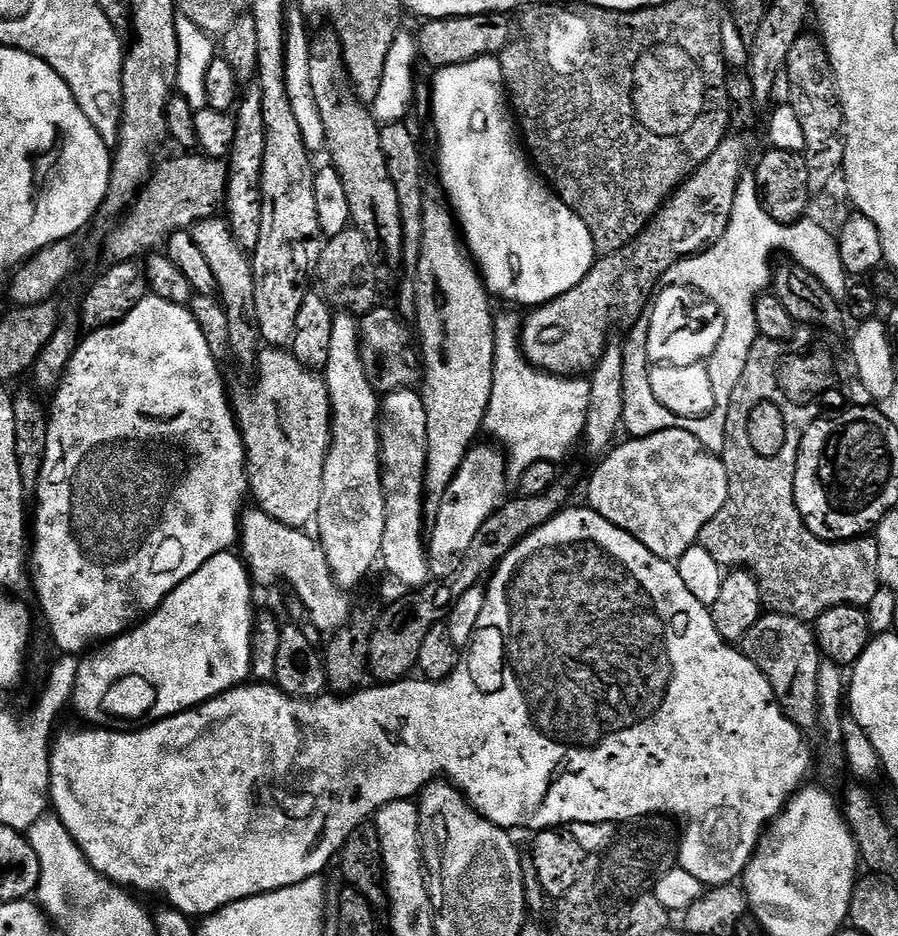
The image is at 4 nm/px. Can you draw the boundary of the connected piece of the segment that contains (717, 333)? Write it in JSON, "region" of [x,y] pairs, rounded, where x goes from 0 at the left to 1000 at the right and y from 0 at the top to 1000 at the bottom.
{"region":[[[766,306],[737,308],[729,321],[731,325],[727,331],[724,331],[725,346],[720,359],[723,384],[734,390],[746,390],[755,393],[768,392],[788,384],[800,369],[806,354],[806,335],[798,325]]]}

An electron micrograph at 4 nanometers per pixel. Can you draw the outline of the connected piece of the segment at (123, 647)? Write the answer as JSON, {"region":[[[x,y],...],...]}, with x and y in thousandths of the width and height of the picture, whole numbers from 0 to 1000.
{"region":[[[257,589],[244,590],[238,596],[234,596],[212,618],[207,618],[193,632],[184,639],[178,649],[164,660],[157,661],[146,673],[135,676],[128,683],[121,683],[115,690],[108,691],[104,701],[95,700],[88,706],[89,715],[85,721],[85,731],[80,737],[79,755],[95,769],[95,775],[115,778],[117,780],[143,780],[148,776],[164,776],[173,770],[183,769],[186,765],[196,765],[200,761],[207,761],[212,756],[220,756],[237,748],[248,739],[255,739],[281,722],[281,696],[283,653],[281,654],[282,621],[277,616],[276,608],[266,593],[258,594]]]}

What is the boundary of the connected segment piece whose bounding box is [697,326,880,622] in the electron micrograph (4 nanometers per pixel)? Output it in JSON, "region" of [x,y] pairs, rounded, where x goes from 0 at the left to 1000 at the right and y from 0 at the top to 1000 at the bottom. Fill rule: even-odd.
{"region":[[[904,348],[892,349],[881,364],[855,362],[845,359],[840,365],[829,396],[813,423],[808,443],[808,470],[802,484],[810,509],[810,534],[804,544],[778,568],[776,582],[786,588],[798,603],[808,609],[834,610],[845,624],[847,646],[856,655],[886,659],[896,665],[908,663],[920,651],[933,646],[951,646],[964,650],[980,629],[978,621],[978,581],[970,572],[949,577],[923,578],[911,575],[893,556],[889,547],[884,524],[886,522],[888,487],[892,468],[898,465],[900,447],[889,444],[884,433],[884,415],[895,415],[895,409],[910,411],[918,404],[922,380],[920,363]],[[859,426],[869,435],[876,453],[875,472],[867,485],[846,487],[832,466],[833,447],[841,434]]]}

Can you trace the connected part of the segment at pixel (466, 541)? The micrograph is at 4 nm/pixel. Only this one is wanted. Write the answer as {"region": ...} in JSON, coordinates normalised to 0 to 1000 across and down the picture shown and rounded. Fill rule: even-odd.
{"region":[[[530,474],[522,479],[509,506],[492,530],[489,545],[483,548],[483,562],[477,573],[478,614],[488,620],[500,616],[506,611],[512,593],[527,579],[541,553],[556,543],[559,528],[566,516],[565,490],[560,482],[551,475]]]}

